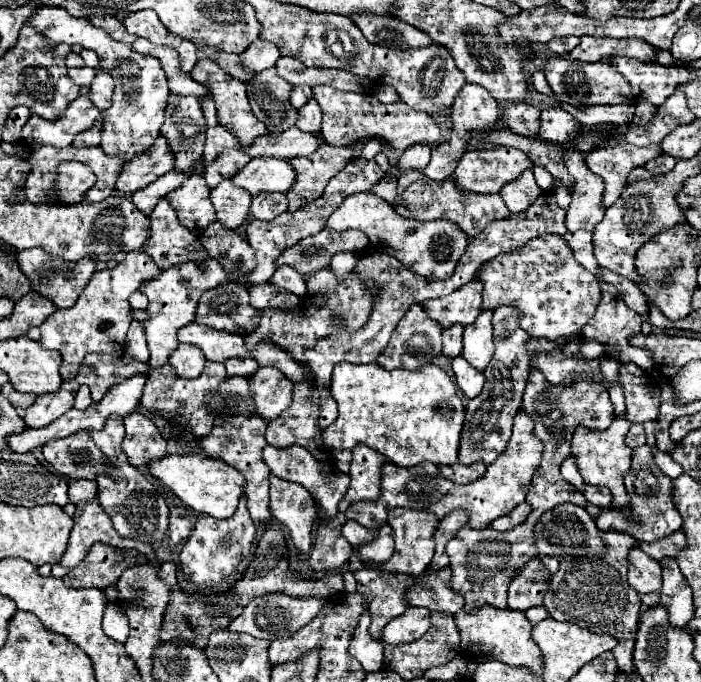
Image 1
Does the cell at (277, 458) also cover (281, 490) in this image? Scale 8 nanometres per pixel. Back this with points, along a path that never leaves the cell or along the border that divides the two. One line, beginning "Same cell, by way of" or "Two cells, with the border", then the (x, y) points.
Two cells, with the border (272, 476), (285, 481), (291, 480), (305, 487), (316, 501), (319, 521)

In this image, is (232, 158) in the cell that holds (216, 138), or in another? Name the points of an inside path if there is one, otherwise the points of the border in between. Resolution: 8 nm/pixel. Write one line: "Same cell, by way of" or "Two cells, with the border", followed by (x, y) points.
Two cells, with the border (203, 169), (207, 168), (211, 163), (213, 163), (213, 161), (217, 159), (217, 157), (223, 151), (232, 148), (241, 148)

